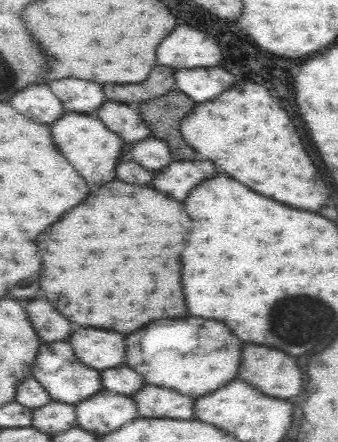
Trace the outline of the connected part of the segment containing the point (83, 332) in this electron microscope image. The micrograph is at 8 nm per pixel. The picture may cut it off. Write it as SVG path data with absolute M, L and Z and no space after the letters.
M81 328L69 336L71 350L81 364L102 371L123 362L123 334Z

